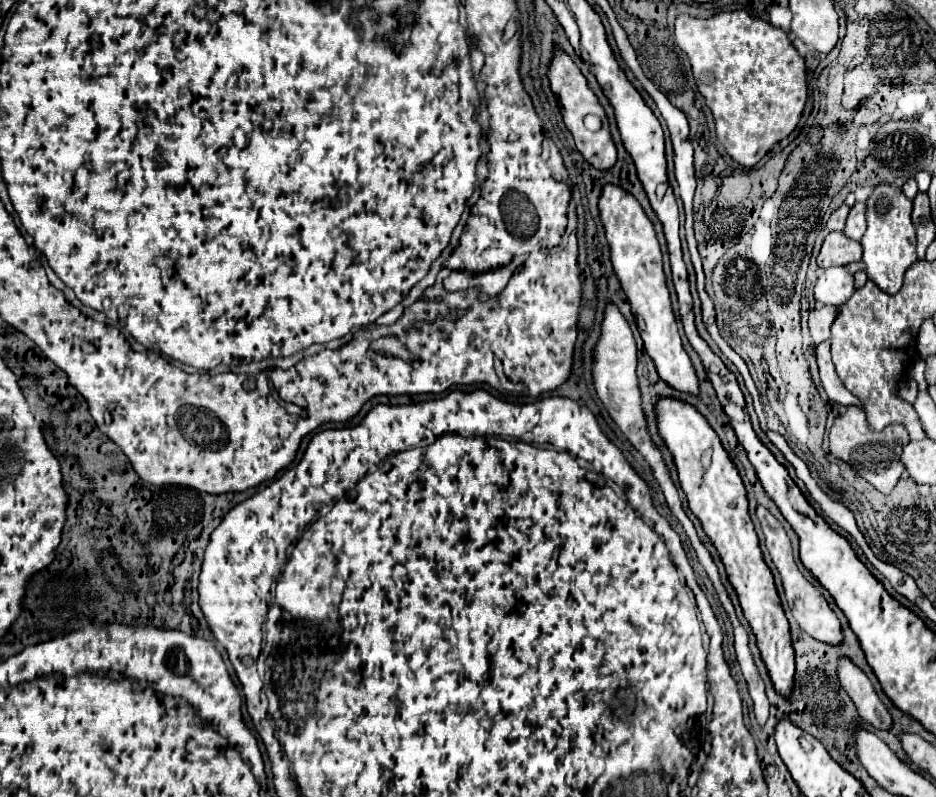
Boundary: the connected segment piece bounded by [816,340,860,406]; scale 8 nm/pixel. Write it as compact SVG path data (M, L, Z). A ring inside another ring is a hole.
M830 340L822 342L818 348L816 348L816 362L818 362L818 370L820 370L820 382L828 394L828 398L836 404L842 404L842 406L850 406L850 404L858 404L858 398L854 398L846 386L842 384L842 380L838 378L836 370L834 370L834 364L832 364L832 358L830 358Z

